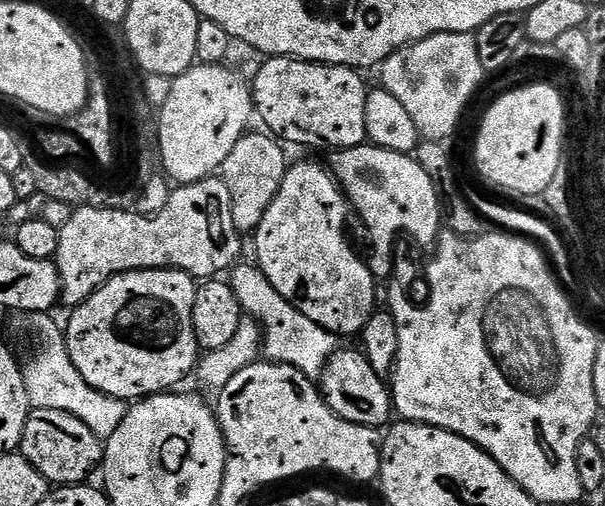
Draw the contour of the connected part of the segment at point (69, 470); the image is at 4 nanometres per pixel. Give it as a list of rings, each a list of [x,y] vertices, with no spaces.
[[[59,409],[32,410],[31,416],[25,421],[25,433],[23,440],[19,442],[19,451],[52,485],[79,485],[91,475],[91,470],[100,466],[103,458],[104,444],[89,431],[89,425],[85,425],[77,417]]]

